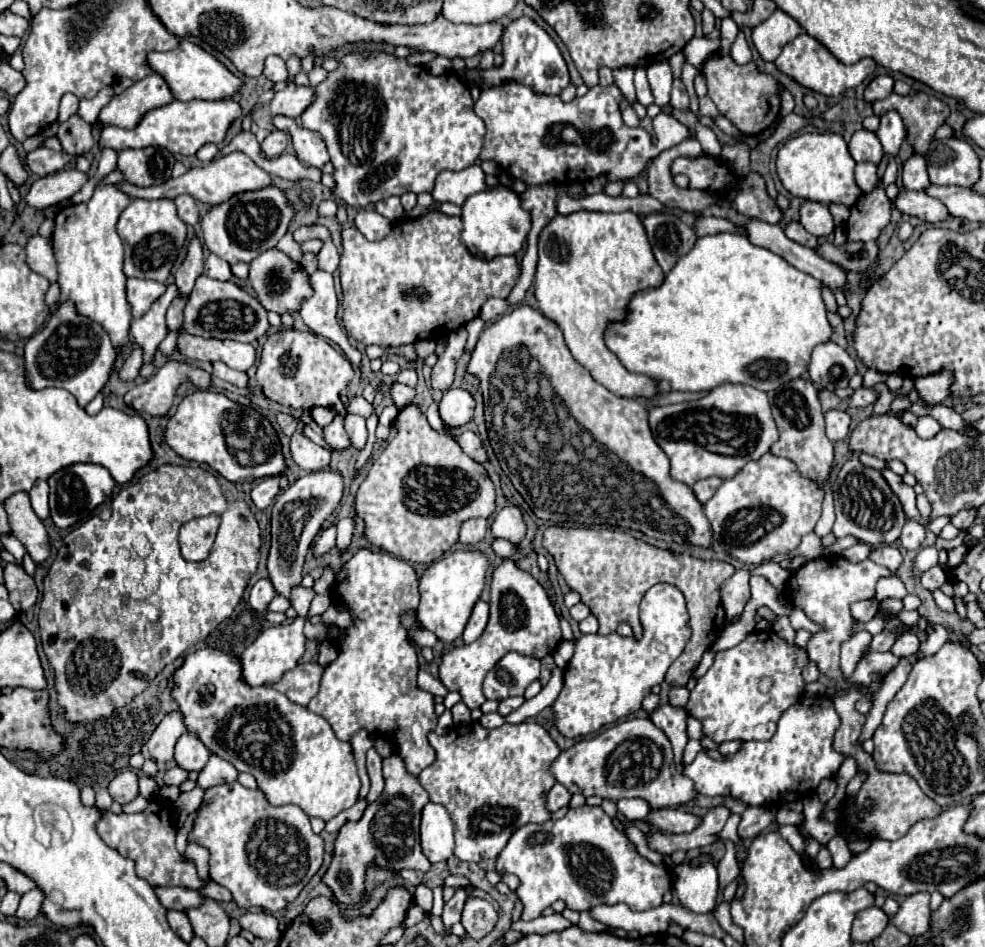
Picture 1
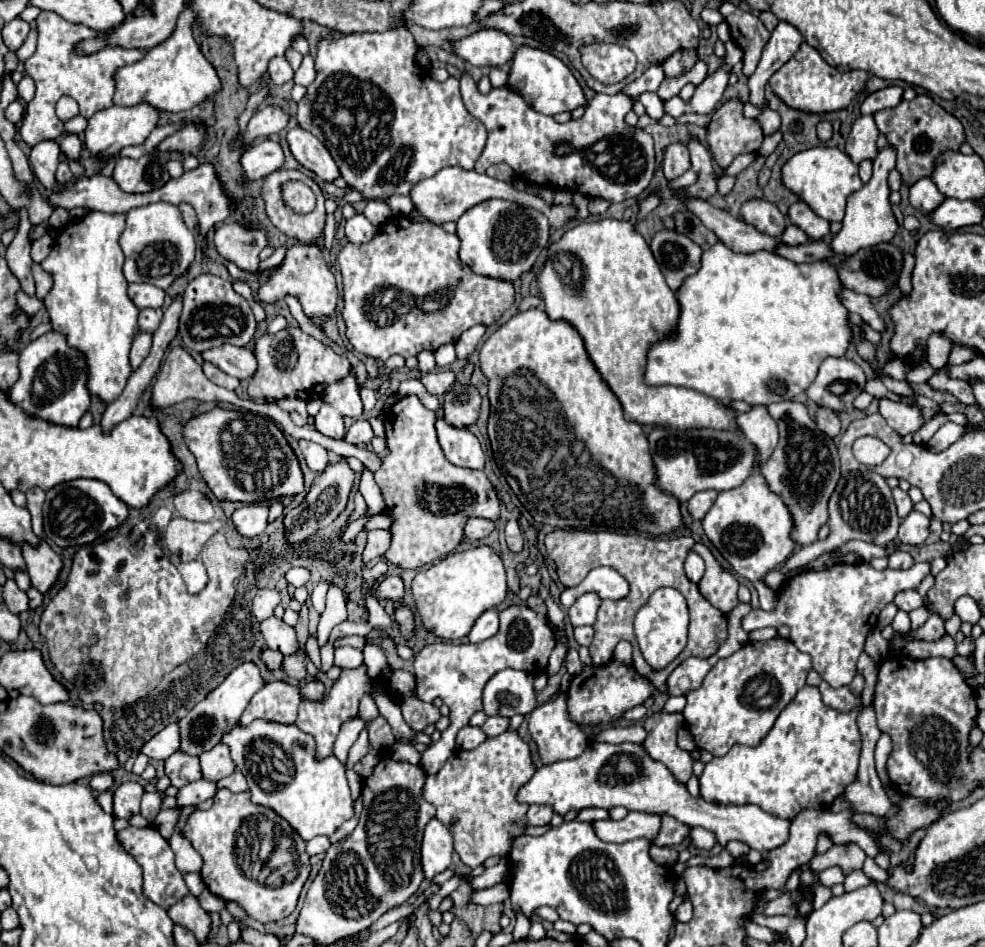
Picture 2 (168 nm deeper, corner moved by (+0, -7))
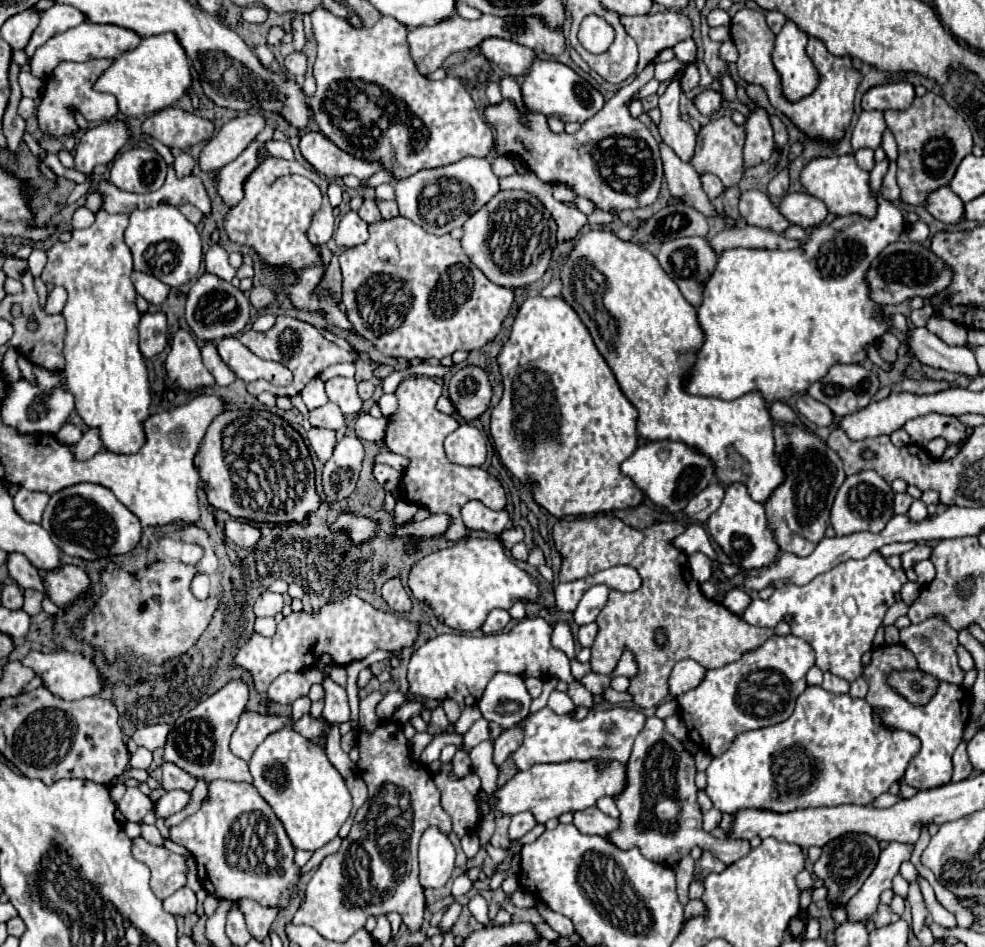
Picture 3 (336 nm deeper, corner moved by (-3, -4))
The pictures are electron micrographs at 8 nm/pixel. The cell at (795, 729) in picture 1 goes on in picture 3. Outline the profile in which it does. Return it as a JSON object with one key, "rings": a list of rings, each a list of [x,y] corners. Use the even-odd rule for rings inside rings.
{"rings":[[[807,686],[797,698],[793,714],[785,722],[739,734],[727,752],[713,758],[705,770],[705,792],[711,798],[713,808],[721,812],[737,812],[739,808],[791,812],[799,808],[869,804],[877,794],[887,792],[887,788],[903,776],[909,760],[919,748],[921,742],[909,732],[891,732],[875,722],[865,698],[851,698],[849,694],[835,696],[821,686]]]}

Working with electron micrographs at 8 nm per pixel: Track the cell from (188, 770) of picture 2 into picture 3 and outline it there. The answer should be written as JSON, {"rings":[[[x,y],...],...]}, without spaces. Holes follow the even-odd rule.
{"rings":[[[165,762],[161,766],[163,770],[163,778],[161,778],[161,786],[165,790],[193,790],[195,788],[195,776],[191,776],[189,772],[183,772],[183,768],[179,768],[177,764],[171,764],[171,762]]]}

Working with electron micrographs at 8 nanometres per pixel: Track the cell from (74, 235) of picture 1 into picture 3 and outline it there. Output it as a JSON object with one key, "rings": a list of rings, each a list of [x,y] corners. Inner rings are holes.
{"rings":[[[99,210],[93,226],[85,230],[73,230],[69,242],[57,242],[49,248],[49,260],[41,278],[51,286],[63,286],[69,294],[63,308],[63,318],[67,322],[65,336],[65,388],[75,396],[75,410],[85,420],[87,426],[101,430],[101,440],[105,450],[133,454],[137,452],[145,438],[141,422],[149,416],[151,390],[147,380],[145,358],[137,346],[137,326],[139,310],[135,304],[135,288],[131,282],[133,260],[127,244],[123,242],[123,232],[127,228],[127,214],[107,214]]]}

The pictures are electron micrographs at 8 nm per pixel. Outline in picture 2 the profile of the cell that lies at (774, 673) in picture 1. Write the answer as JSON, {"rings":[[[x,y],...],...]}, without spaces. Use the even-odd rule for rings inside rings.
{"rings":[[[782,637],[760,643],[750,641],[734,655],[720,659],[706,675],[702,687],[686,695],[682,715],[696,747],[710,751],[714,757],[726,755],[734,743],[756,747],[796,691],[806,685],[810,669],[810,655],[798,651],[790,639]]]}

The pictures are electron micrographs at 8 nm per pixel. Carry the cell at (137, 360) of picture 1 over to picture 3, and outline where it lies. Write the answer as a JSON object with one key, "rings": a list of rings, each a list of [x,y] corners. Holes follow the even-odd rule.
{"rings":[[[147,312],[139,324],[139,350],[145,358],[163,352],[167,344],[167,320],[163,312]]]}

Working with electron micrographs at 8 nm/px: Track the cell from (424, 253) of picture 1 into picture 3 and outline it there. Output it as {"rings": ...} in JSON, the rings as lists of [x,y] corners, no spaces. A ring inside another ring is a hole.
{"rings":[[[397,216],[397,218],[391,218],[391,220],[379,220],[375,224],[369,226],[369,240],[361,246],[353,246],[353,248],[347,248],[341,256],[339,256],[339,264],[341,264],[341,272],[343,272],[343,308],[347,312],[347,318],[349,322],[353,324],[353,328],[365,338],[369,340],[383,356],[391,356],[391,358],[405,358],[405,360],[411,360],[411,358],[443,358],[443,356],[451,356],[455,350],[465,350],[465,352],[471,352],[471,350],[477,350],[481,346],[485,346],[487,342],[491,342],[501,326],[503,326],[503,320],[507,318],[511,306],[513,306],[513,290],[511,288],[503,288],[503,286],[497,286],[493,284],[463,252],[461,248],[461,242],[451,238],[451,234],[443,234],[443,236],[431,236],[429,232],[423,232],[423,228],[419,228],[417,224],[413,224],[411,220],[403,218],[403,216]]]}

